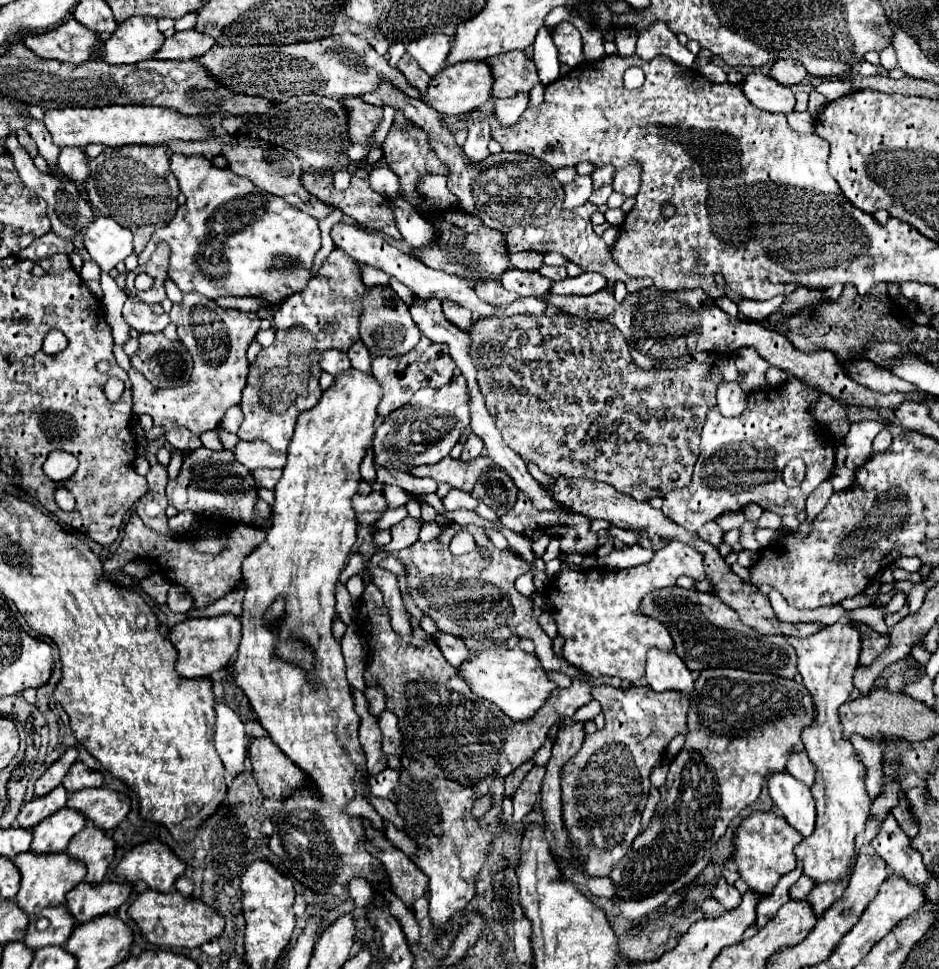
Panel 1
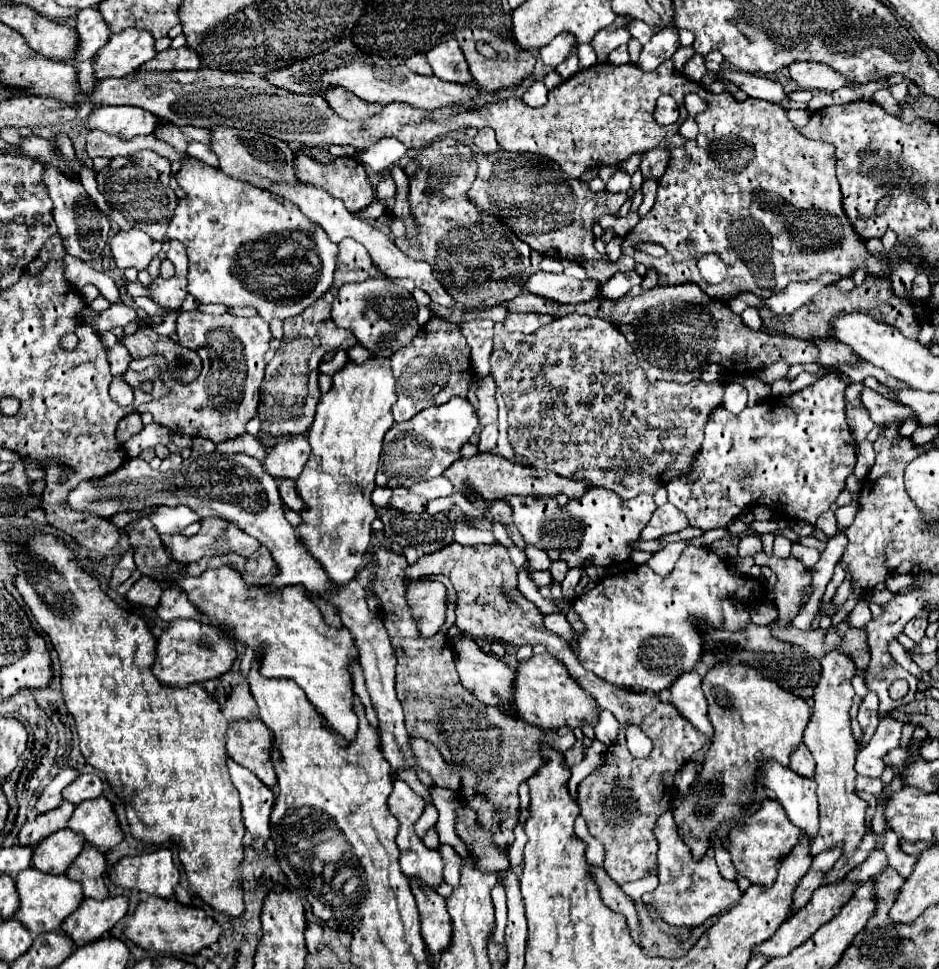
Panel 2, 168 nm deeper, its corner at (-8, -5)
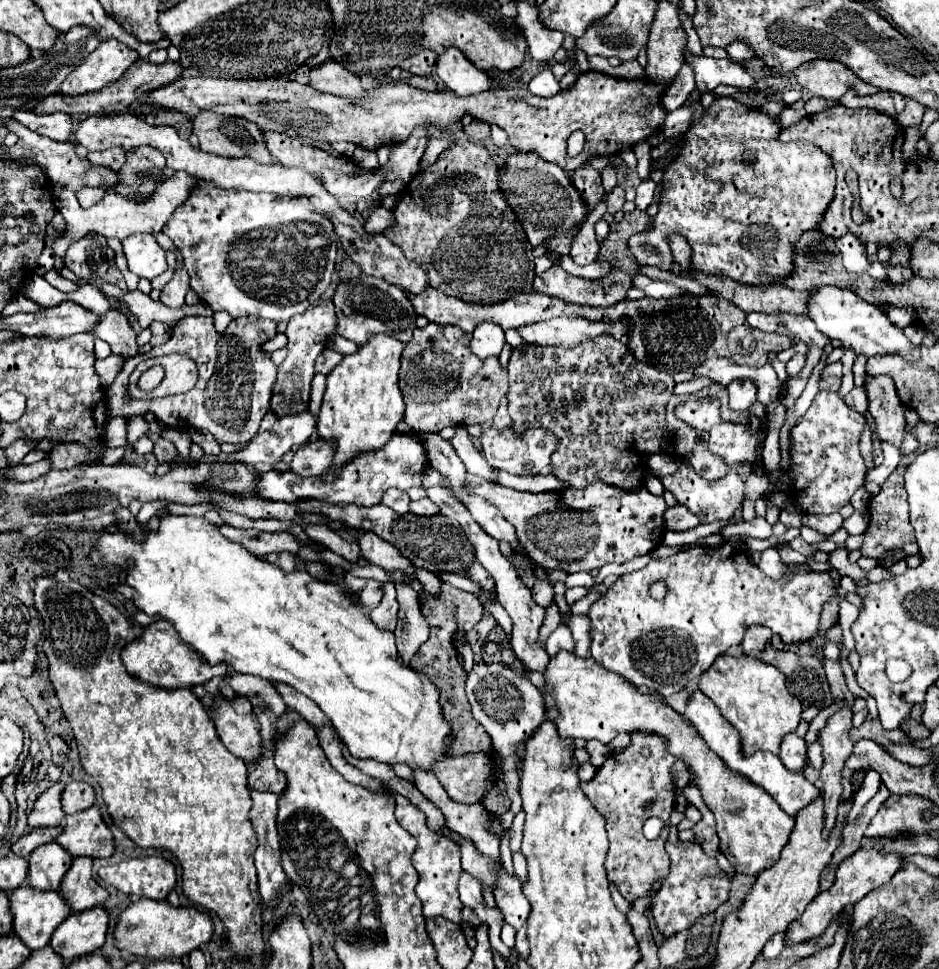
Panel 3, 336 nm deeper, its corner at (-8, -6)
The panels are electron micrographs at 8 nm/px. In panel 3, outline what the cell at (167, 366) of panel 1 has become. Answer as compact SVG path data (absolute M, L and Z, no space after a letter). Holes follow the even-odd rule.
M110 309L106 315L98 317L98 323L94 327L94 335L98 339L106 341L112 347L114 355L134 357L138 353L136 333L132 331L126 315L122 315L116 309Z

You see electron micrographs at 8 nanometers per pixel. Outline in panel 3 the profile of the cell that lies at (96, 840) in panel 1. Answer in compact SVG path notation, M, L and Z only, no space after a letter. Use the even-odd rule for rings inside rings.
M84 857L72 861L72 867L60 883L60 893L72 913L100 907L108 899L108 891L92 877L92 859Z

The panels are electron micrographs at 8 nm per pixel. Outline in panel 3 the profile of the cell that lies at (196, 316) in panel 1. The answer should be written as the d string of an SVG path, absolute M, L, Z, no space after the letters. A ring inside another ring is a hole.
M184 317L170 333L170 339L152 349L158 353L188 353L194 357L200 375L194 389L164 399L132 401L132 413L154 411L156 419L174 429L206 429L222 443L248 443L258 435L260 421L270 409L270 397L278 367L272 363L264 343L276 335L276 323L260 317L240 317L224 333L216 333L212 317Z

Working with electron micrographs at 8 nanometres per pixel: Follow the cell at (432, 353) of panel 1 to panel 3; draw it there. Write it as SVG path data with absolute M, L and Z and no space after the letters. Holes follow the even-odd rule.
M428 323L424 329L416 329L412 341L406 345L402 353L402 367L400 367L400 389L406 403L404 421L414 431L438 433L444 427L468 427L468 425L484 425L492 423L500 399L508 393L508 373L506 367L500 365L498 357L484 359L484 363L470 351L470 341L466 339L464 331L458 327L440 327L436 323Z

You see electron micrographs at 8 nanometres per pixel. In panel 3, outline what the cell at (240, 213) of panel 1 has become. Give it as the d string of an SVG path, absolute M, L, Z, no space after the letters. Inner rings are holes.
M198 181L198 189L192 191L188 203L174 211L162 233L168 235L180 249L186 271L190 275L190 285L200 301L204 301L212 311L230 313L232 319L256 315L280 323L292 319L296 313L304 313L326 293L338 261L334 227L328 215L312 211L310 203L302 203L296 197L278 197L272 193L250 193L242 189L226 191L206 181Z

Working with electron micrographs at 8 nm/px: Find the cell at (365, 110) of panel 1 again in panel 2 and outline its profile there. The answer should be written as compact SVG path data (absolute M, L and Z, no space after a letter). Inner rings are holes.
M332 88L326 92L324 98L340 118L350 122L354 122L356 118L370 118L372 114L380 114L382 110L382 104L364 102L352 92L346 92L344 88Z

